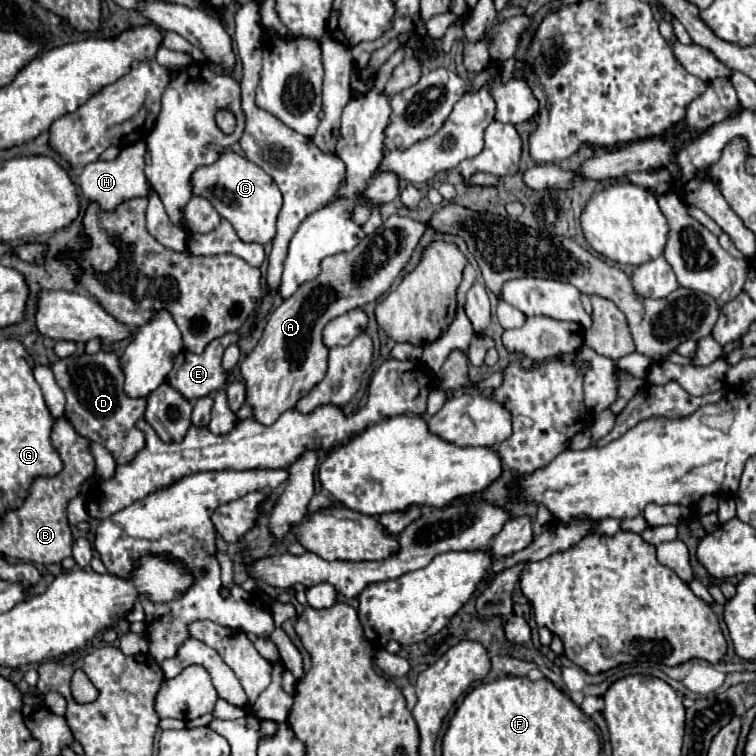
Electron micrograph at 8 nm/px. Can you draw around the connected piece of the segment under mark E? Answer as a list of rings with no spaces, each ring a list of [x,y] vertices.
[[[238,332],[224,334],[212,340],[202,354],[180,352],[174,360],[174,368],[168,374],[168,384],[176,388],[186,400],[198,400],[210,396],[218,388],[226,386],[226,372],[222,370],[224,350],[240,338]]]

